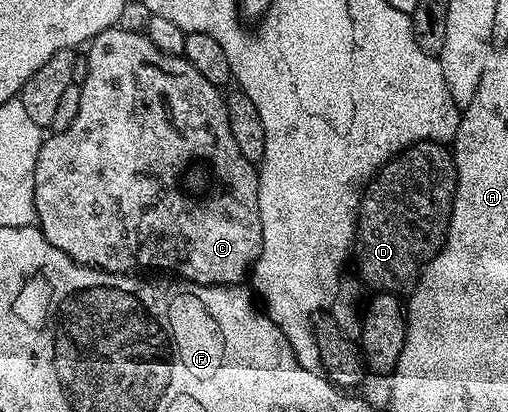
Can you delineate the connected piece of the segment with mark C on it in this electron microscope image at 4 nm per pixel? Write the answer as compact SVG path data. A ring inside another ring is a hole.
M118 26L107 28L89 41L85 51L87 51L87 73L85 73L84 76L82 73L81 83L79 84L79 89L81 90L81 106L77 109L77 118L73 118L73 122L65 130L51 132L50 135L44 139L41 150L37 154L37 166L33 174L33 182L35 183L35 209L37 210L37 226L43 231L45 238L53 246L57 246L57 250L61 250L69 258L73 258L76 264L85 264L89 268L100 268L102 272L131 274L139 270L135 268L168 268L168 270L171 271L168 273L178 274L182 279L190 280L193 284L240 283L240 281L254 269L257 258L261 254L261 246L263 245L261 214L259 213L259 174L252 160L245 158L245 154L241 154L237 142L233 139L233 130L229 130L227 101L224 93L221 91L220 85L209 82L209 78L204 78L203 75L197 74L197 70L193 70L191 63L183 59L182 56L170 56L161 50L157 50L157 46L153 46L151 39L143 32L130 32Z

